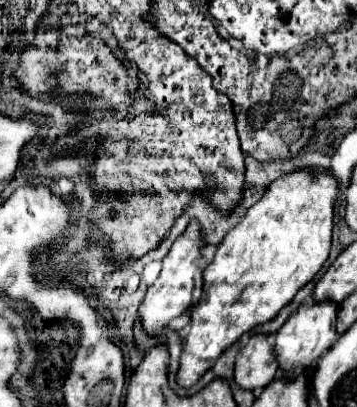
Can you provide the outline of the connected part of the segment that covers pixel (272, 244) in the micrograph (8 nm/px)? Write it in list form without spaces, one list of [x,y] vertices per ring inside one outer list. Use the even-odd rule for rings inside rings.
[[[295,171],[269,185],[261,201],[257,201],[237,227],[233,227],[215,251],[213,263],[203,271],[203,297],[191,311],[191,327],[181,351],[177,383],[191,387],[203,377],[225,349],[229,349],[241,335],[249,333],[255,325],[263,325],[277,317],[277,313],[293,301],[297,291],[307,285],[323,267],[329,257],[333,233],[333,201],[339,185],[333,175],[321,173],[317,177],[309,171]]]

